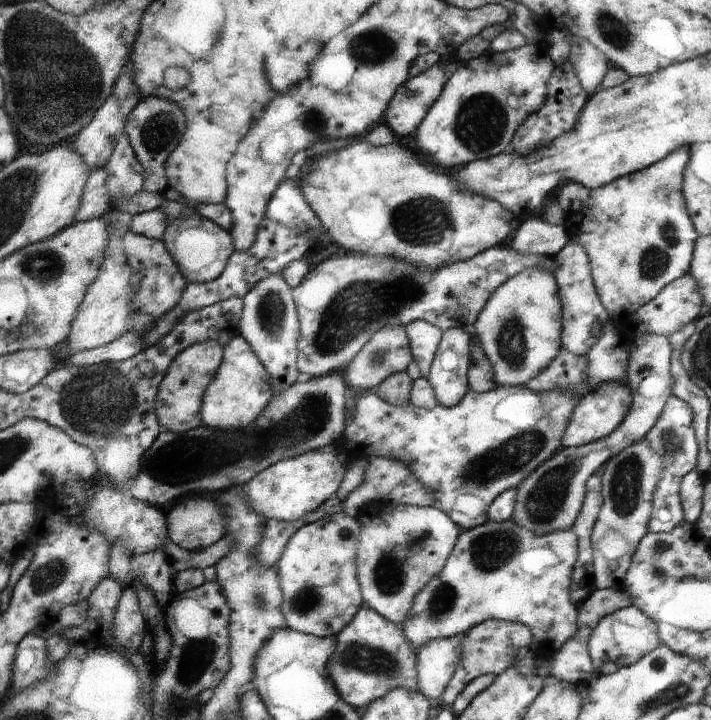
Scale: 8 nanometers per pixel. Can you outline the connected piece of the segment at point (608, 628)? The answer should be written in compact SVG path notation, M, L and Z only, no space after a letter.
M632 606L632 608L617 610L602 619L594 627L587 647L598 674L601 673L600 669L606 662L614 662L618 667L634 665L640 658L658 649L660 644L662 642L657 631L657 624L637 606Z

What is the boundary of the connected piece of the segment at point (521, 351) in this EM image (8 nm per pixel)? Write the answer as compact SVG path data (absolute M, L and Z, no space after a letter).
M526 269L495 290L474 321L476 338L495 371L497 386L524 386L548 370L561 346L563 303L552 273Z

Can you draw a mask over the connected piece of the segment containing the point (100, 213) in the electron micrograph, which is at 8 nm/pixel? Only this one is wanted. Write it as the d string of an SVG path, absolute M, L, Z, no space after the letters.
M106 169L93 171L91 180L85 190L83 205L76 215L78 222L100 219L109 211L110 196L107 196L104 186L108 184Z

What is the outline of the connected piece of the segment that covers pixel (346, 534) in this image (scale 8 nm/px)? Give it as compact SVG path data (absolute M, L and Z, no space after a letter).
M342 510L304 525L290 537L274 566L283 591L286 628L320 638L335 637L364 606L357 579L360 523L361 519Z

